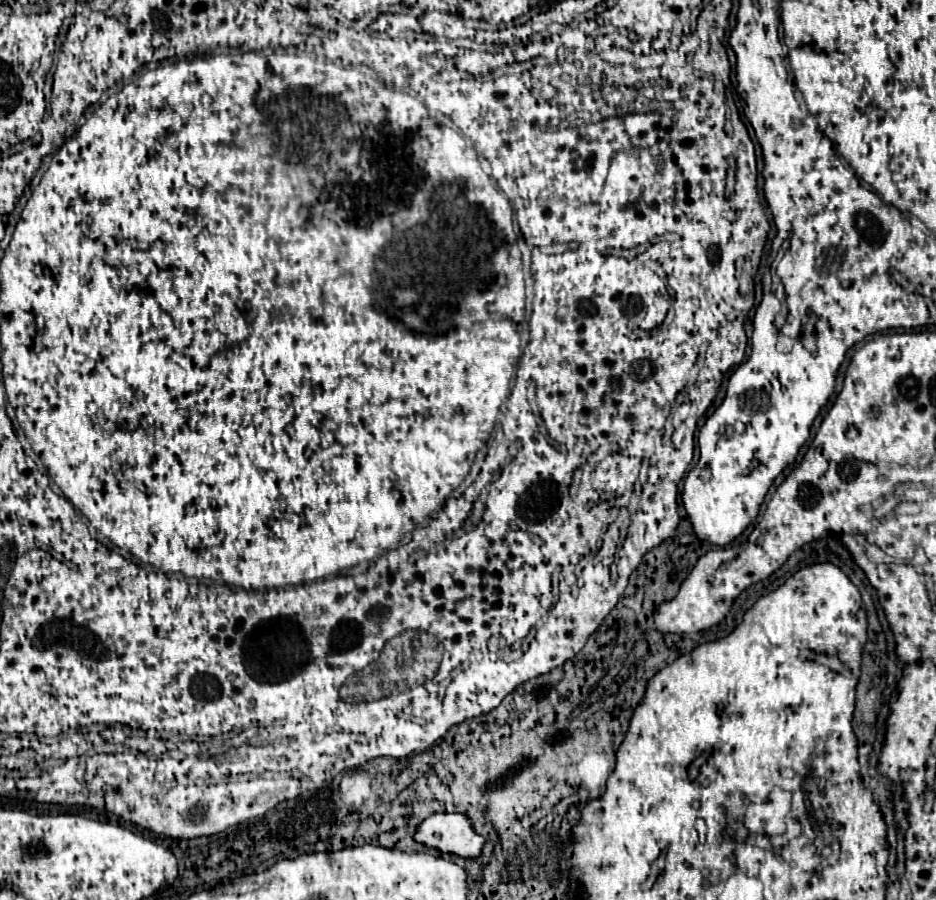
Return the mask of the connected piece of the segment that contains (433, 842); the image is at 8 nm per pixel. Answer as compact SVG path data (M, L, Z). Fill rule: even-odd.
M439 813L427 817L419 825L415 839L441 853L453 853L459 857L479 857L487 841L477 833L465 813Z

